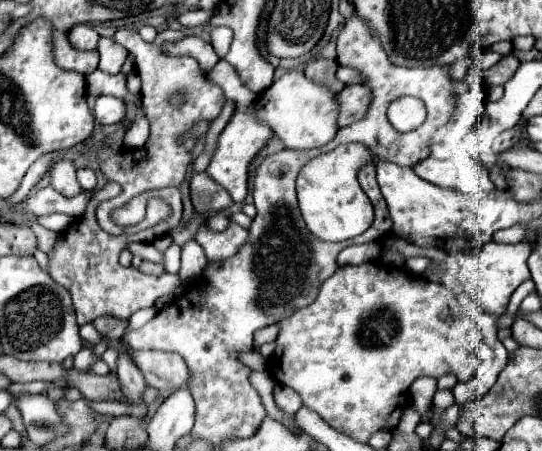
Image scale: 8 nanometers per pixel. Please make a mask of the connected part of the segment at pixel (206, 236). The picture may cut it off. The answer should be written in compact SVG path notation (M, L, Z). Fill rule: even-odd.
M230 223L224 233L212 233L202 225L196 233L196 241L202 245L210 263L220 263L234 257L248 241L248 231Z

